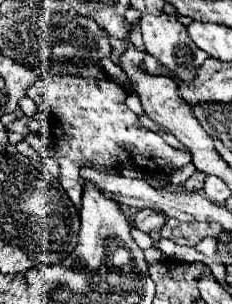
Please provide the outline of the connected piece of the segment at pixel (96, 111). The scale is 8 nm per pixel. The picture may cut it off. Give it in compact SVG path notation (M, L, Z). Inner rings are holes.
M42 75L28 91L28 97L34 99L34 103L38 105L38 119L42 121L42 131L46 131L46 135L54 141L56 149L58 149L58 165L60 165L60 185L62 189L68 193L69 199L75 205L77 210L81 208L81 200L83 195L83 187L79 183L80 167L90 161L96 165L104 165L104 167L117 168L122 162L122 155L127 155L128 159L134 159L134 165L140 167L139 161L142 161L142 169L152 169L152 163L156 165L174 165L174 167L182 167L186 163L190 163L190 155L188 151L180 151L170 147L168 143L164 143L164 139L154 133L148 131L146 127L140 125L136 113L132 113L124 99L126 99L126 91L124 87L120 87L118 83L114 83L112 79L104 79L104 81L86 81L80 77L56 77L56 75Z

